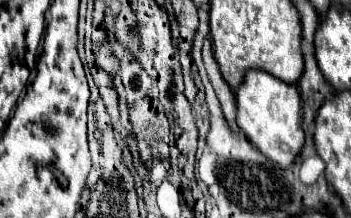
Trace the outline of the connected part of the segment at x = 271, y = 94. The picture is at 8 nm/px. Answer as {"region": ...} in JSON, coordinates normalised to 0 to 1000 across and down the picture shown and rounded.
{"region":[[[712,317],[695,381],[672,417],[678,472],[678,583],[701,610],[712,656],[724,656],[764,729],[792,748],[803,775],[826,766],[866,674],[860,592],[860,454],[843,390],[809,381],[746,317]]]}

